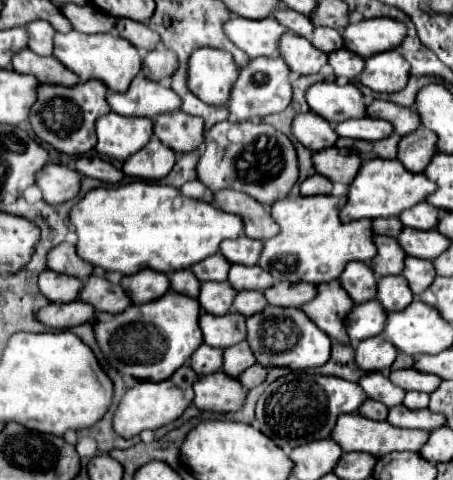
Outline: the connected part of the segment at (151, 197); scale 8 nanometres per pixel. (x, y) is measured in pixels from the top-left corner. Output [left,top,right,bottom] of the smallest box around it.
[70,182,244,274]

